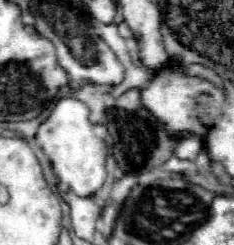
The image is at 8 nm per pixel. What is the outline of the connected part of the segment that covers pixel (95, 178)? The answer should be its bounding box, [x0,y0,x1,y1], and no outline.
[35,98,107,196]

